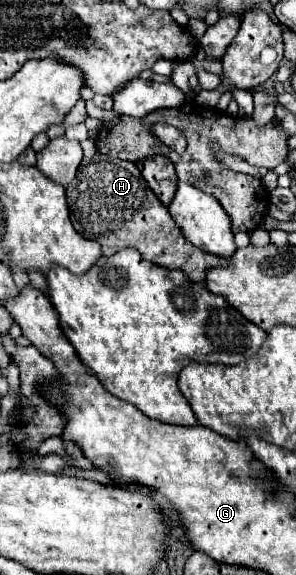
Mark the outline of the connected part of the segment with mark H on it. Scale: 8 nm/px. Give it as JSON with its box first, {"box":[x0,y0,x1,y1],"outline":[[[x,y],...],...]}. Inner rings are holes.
{"box":[66,153,228,281],"outline":[[[102,153],[84,157],[76,181],[66,189],[66,199],[74,229],[82,237],[98,241],[106,257],[112,257],[114,251],[134,247],[146,261],[166,269],[180,269],[192,281],[204,281],[208,269],[222,267],[228,261],[194,249],[194,245],[182,237],[182,231],[176,227],[168,209],[158,201],[140,175],[140,169],[130,161],[110,159]]]}

